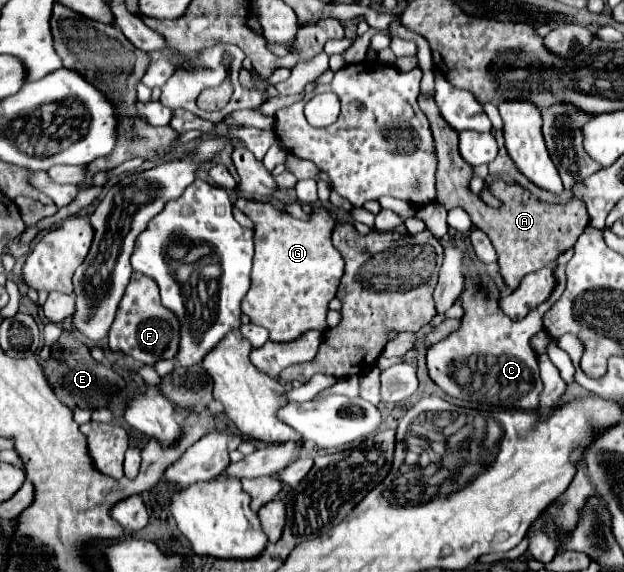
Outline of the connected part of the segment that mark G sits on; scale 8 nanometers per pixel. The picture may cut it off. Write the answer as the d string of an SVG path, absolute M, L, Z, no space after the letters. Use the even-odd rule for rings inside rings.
M238 197L234 203L244 215L254 221L254 263L252 263L252 285L242 301L242 313L252 319L252 323L262 325L270 331L270 341L294 341L308 329L326 329L326 313L328 303L334 299L340 277L344 273L344 261L340 251L332 245L330 233L334 227L334 219L326 209L314 209L310 221L294 219L288 213L282 213L270 203L252 201L246 197Z

